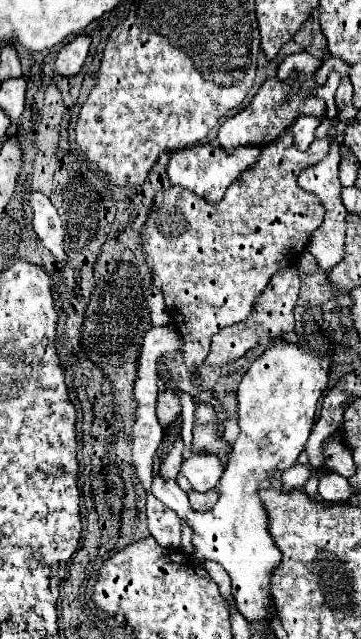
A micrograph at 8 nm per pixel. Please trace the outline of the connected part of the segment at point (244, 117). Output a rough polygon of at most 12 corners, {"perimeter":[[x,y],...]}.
{"perimeter":[[295,76],[261,92],[217,132],[219,146],[271,144],[301,114],[323,116],[323,100],[285,100]]}

